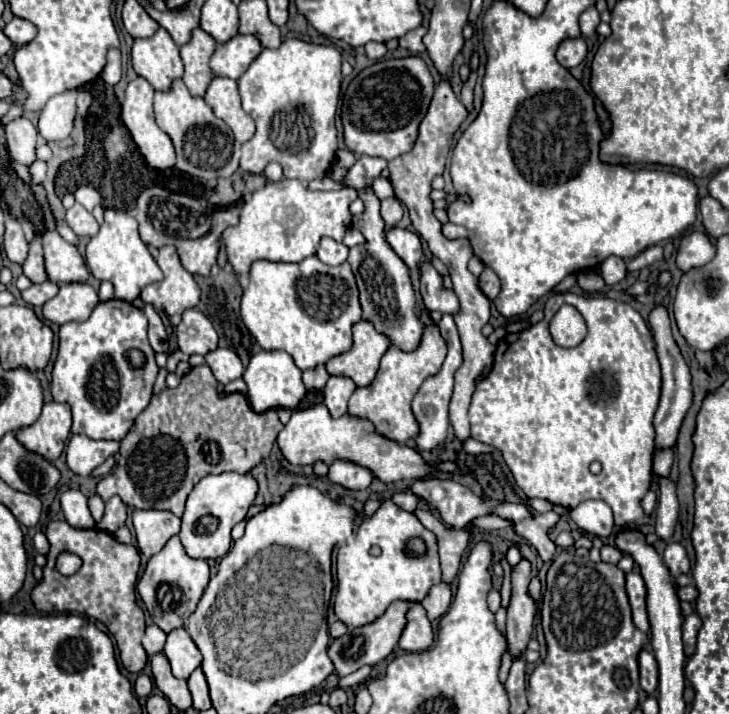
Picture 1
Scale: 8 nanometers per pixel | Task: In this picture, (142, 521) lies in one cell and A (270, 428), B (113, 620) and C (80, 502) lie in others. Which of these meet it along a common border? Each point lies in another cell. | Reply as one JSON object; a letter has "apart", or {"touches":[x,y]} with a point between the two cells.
{"A":{"touches":[158,509]},"B":{"touches":[137,548]},"C":"apart"}

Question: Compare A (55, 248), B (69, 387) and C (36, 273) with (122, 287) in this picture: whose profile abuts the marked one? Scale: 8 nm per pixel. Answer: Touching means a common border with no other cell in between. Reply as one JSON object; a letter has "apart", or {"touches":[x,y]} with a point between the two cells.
{"A":{"touches":[88,267]},"B":{"touches":[123,299]},"C":"apart"}

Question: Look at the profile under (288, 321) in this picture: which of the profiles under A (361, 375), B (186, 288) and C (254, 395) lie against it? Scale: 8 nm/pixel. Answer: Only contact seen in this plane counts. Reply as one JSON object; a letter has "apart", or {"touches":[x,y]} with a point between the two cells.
{"A":{"touches":[351,344]},"B":"apart","C":{"touches":[287,353]}}

